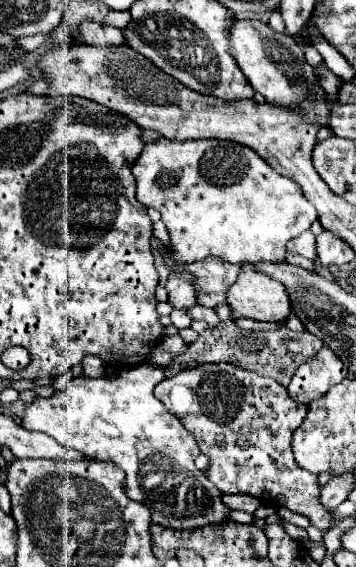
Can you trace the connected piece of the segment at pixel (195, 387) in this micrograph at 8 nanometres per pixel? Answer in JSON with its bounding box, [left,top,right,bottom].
[154,363,334,533]

